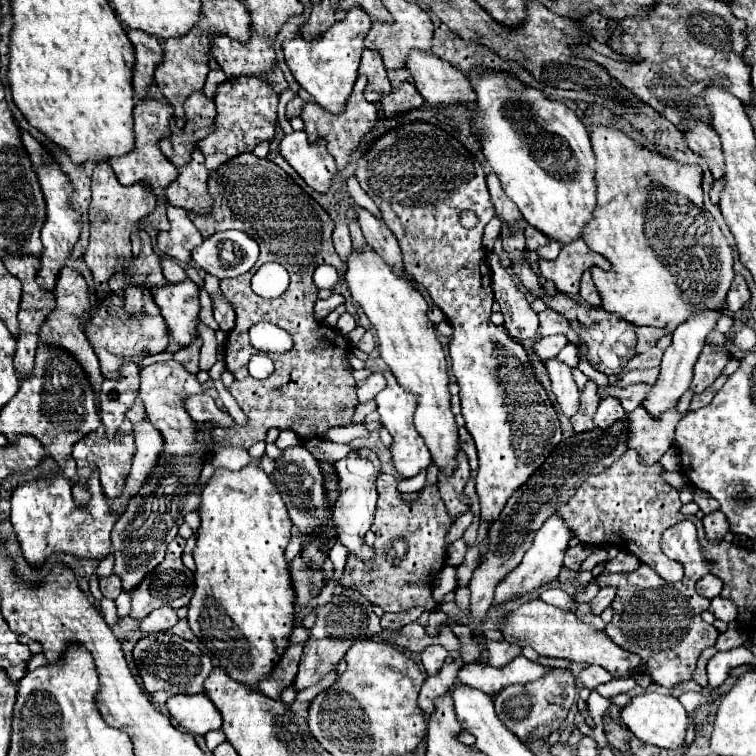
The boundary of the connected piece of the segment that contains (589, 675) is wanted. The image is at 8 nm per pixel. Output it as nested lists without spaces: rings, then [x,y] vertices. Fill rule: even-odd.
[[[589,666],[586,670],[582,670],[578,676],[580,676],[582,686],[588,690],[596,690],[598,684],[607,683],[613,679],[613,676],[600,666]]]

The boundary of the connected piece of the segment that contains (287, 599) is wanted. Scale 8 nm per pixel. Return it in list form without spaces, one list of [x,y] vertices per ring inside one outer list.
[[[244,466],[238,472],[218,468],[202,492],[202,506],[198,510],[202,524],[196,532],[196,590],[188,604],[188,624],[194,636],[212,652],[216,664],[228,672],[236,682],[244,682],[250,690],[258,690],[258,682],[266,680],[280,662],[284,650],[290,646],[294,632],[294,592],[284,558],[290,542],[290,516],[280,498],[280,492],[260,466]]]

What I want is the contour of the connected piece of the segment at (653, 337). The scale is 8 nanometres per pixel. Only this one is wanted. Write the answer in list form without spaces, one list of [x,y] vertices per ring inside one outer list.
[[[636,328],[636,334],[638,334],[638,346],[636,350],[638,352],[644,352],[652,346],[656,346],[656,342],[666,334],[662,328]]]

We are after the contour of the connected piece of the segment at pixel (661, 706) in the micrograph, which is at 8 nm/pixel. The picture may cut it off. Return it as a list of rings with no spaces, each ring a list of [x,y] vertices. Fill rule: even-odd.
[[[644,692],[634,696],[622,710],[620,710],[622,724],[632,730],[646,744],[654,744],[666,750],[678,750],[684,746],[684,736],[688,728],[688,712],[674,696],[662,696],[658,692]]]

